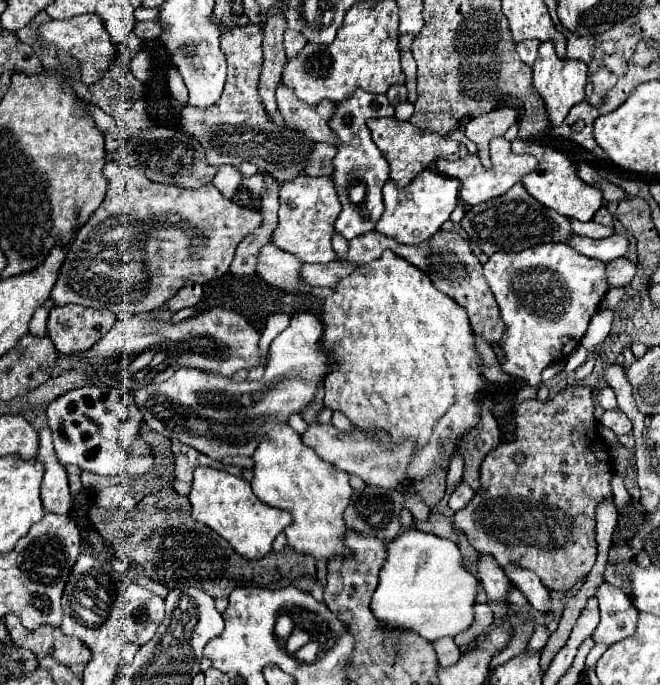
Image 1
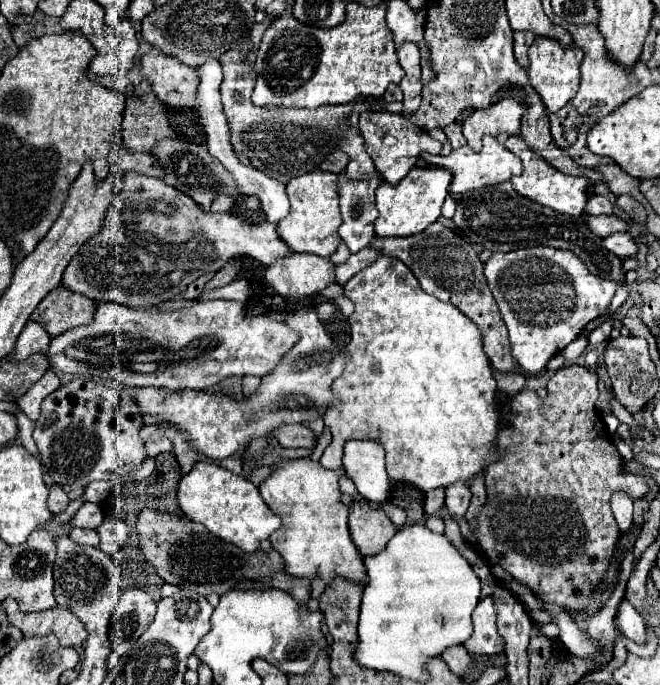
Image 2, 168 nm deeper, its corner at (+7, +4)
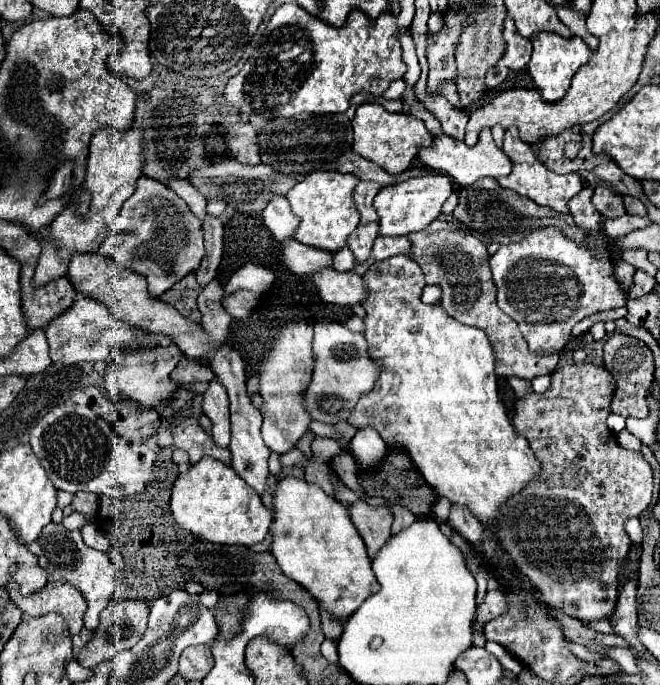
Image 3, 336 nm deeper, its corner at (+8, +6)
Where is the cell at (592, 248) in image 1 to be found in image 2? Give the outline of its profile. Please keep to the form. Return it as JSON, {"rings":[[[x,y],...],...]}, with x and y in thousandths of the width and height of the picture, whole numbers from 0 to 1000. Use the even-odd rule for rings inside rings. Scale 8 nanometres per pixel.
{"rings":[[[929,340],[923,346],[914,349],[920,366],[932,369],[938,378],[950,378],[956,372],[962,372],[968,366],[962,349],[956,346],[956,340]]]}

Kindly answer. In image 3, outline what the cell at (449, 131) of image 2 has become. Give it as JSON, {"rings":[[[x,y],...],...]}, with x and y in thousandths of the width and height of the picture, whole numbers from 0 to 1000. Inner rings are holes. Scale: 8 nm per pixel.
{"rings":[[[636,107],[636,115],[627,124],[627,133],[636,142],[639,153],[670,180],[670,188],[679,200],[700,206],[703,203],[703,185],[706,185],[706,177],[709,177],[706,165],[697,162],[697,159],[688,159],[670,139],[645,136],[648,133],[645,121],[648,121],[648,109]]]}

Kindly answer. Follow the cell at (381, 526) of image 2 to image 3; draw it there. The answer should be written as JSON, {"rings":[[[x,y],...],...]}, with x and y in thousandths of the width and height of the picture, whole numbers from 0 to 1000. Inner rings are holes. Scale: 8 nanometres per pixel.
{"rings":[[[539,731],[530,737],[530,758],[555,793],[558,810],[567,813],[591,784],[594,749],[588,740],[564,740],[555,731]]]}

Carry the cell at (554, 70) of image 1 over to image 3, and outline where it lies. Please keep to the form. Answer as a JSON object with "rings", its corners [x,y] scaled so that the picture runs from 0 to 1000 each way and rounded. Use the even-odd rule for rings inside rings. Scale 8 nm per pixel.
{"rings":[[[812,48],[806,54],[806,66],[809,66],[809,74],[806,74],[806,86],[800,92],[803,112],[806,112],[806,118],[809,118],[809,124],[818,133],[824,147],[830,147],[830,150],[848,147],[858,139],[870,107],[885,92],[891,92],[897,74],[891,72],[891,66],[879,54],[855,57],[855,54],[842,51],[842,48]]]}

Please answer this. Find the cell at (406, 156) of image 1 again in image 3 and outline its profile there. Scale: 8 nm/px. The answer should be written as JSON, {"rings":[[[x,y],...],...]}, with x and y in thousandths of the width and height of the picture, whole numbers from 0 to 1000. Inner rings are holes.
{"rings":[[[552,150],[539,159],[539,171],[533,177],[536,185],[536,209],[533,218],[558,235],[567,235],[573,244],[588,250],[591,255],[606,255],[633,226],[636,215],[655,212],[655,197],[648,194],[642,177],[612,168],[612,165],[588,165],[573,150]]]}

